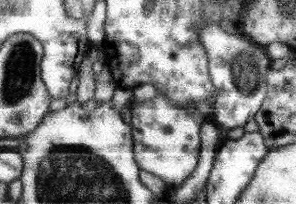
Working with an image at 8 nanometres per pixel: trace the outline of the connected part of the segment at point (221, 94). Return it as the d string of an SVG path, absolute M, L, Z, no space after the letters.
M204 21L202 31L202 39L205 39L204 46L208 51L210 74L216 87L210 120L228 130L245 127L249 121L256 118L265 99L268 98L267 80L272 70L272 61L267 57L265 46L253 39L241 37L241 31L236 34L231 33L217 21Z

